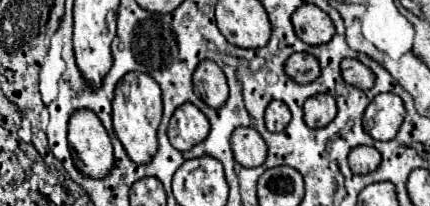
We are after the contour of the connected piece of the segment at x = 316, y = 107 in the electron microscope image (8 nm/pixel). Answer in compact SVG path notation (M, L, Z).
M315 94L311 98L307 98L305 106L303 106L303 118L305 124L309 128L323 128L327 126L335 114L337 114L337 106L335 106L335 98L329 94Z

